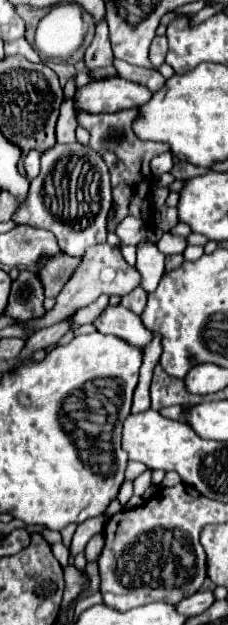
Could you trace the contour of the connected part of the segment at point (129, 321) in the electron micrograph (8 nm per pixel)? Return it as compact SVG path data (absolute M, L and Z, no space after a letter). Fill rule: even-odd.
M106 306L92 326L102 334L114 334L138 348L144 348L152 340L152 332L144 328L140 316L124 306Z

